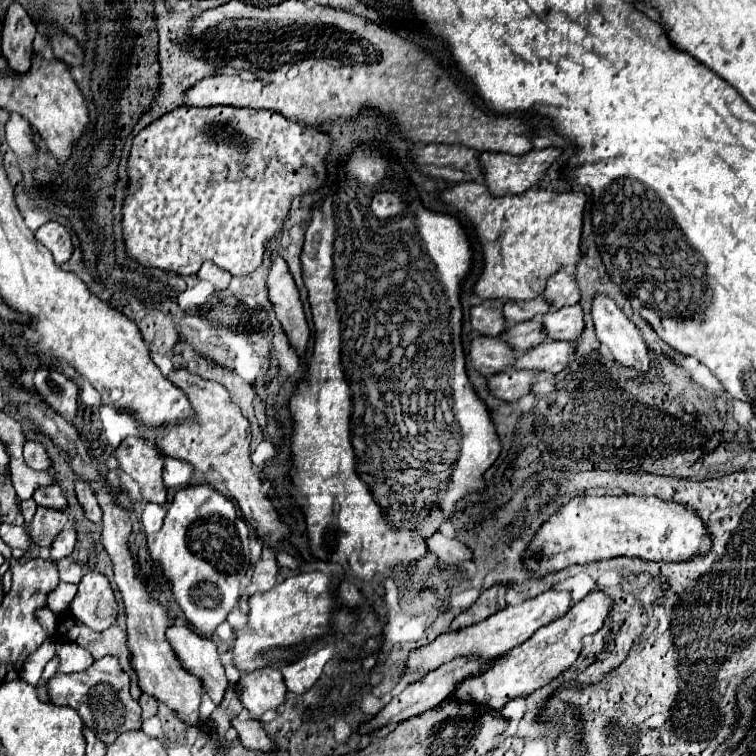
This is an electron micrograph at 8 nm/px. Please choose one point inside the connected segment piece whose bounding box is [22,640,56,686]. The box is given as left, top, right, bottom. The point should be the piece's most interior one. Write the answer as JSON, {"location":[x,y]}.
{"location":[35,664]}

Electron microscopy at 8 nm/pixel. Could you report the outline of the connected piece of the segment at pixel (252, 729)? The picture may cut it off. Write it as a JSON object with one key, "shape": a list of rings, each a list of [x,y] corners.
{"shape":[[[234,718],[232,726],[236,728],[242,744],[250,750],[262,750],[262,752],[270,752],[274,750],[274,744],[268,740],[262,724],[258,720],[238,720]]]}

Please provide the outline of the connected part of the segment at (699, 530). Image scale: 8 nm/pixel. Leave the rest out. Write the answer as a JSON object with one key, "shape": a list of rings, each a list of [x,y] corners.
{"shape":[[[588,496],[572,498],[558,514],[554,514],[538,530],[530,542],[526,566],[534,576],[546,576],[572,564],[588,564],[594,560],[610,560],[614,556],[640,556],[644,560],[686,560],[704,554],[710,538],[700,518],[680,504],[660,500],[656,496]]]}

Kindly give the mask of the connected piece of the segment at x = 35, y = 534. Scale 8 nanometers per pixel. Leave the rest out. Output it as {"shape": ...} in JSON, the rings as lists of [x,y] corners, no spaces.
{"shape":[[[38,506],[34,520],[30,522],[30,536],[44,548],[50,548],[56,534],[66,526],[68,514],[58,508]]]}

